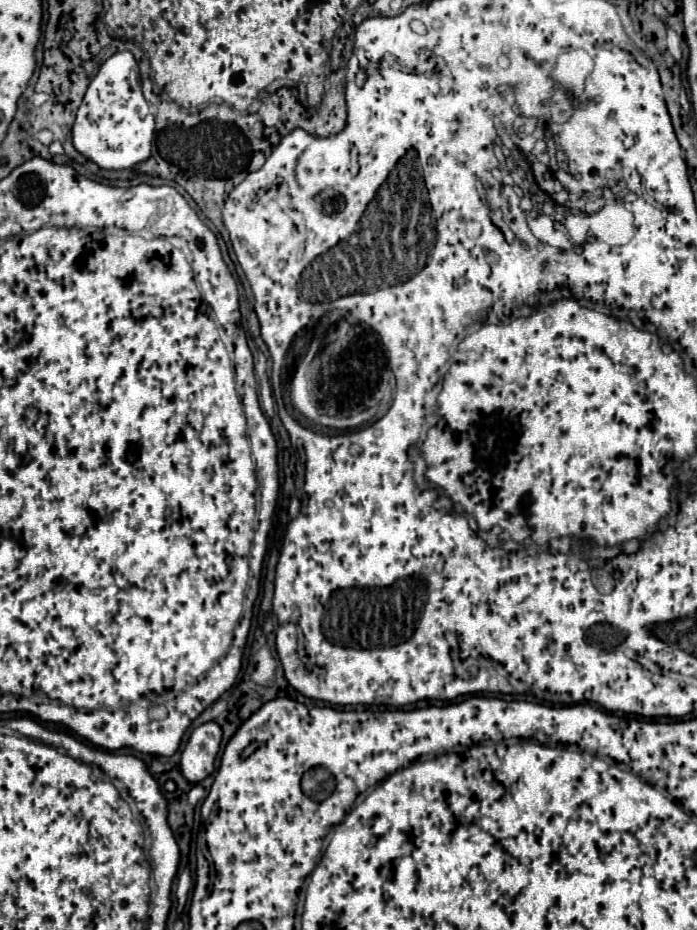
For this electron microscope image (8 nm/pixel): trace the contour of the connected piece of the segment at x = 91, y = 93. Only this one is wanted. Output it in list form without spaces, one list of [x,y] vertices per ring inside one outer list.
[[[119,51],[101,65],[87,87],[73,125],[73,145],[101,169],[133,169],[149,159],[153,137],[155,119],[141,93],[139,67],[129,51]]]

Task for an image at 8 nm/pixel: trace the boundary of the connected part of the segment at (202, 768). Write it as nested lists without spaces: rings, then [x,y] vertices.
[[[203,723],[193,729],[183,753],[181,753],[181,773],[183,777],[197,785],[215,771],[215,757],[221,745],[221,727],[217,723]]]

